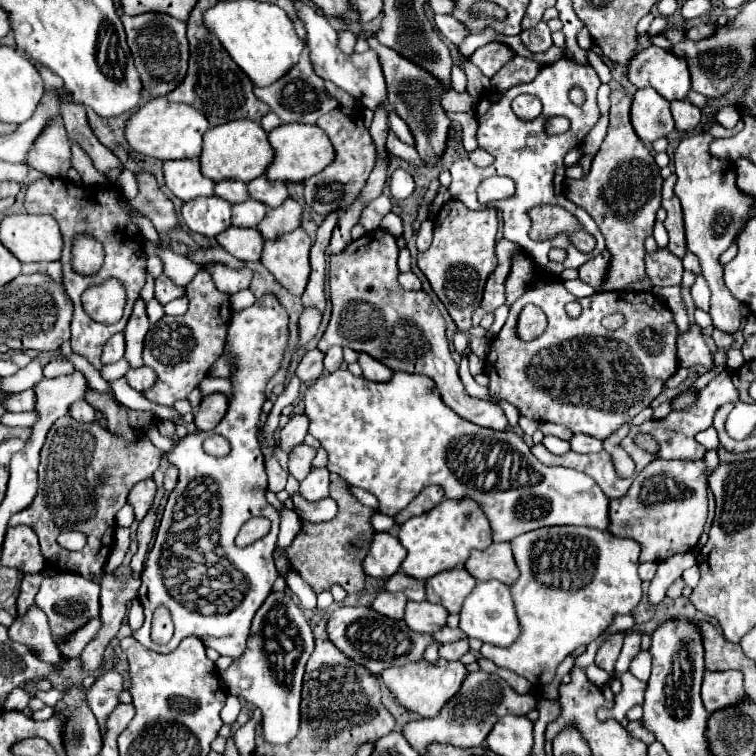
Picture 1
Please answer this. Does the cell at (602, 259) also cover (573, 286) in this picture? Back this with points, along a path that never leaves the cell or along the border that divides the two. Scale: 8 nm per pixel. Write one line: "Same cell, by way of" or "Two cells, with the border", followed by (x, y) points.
Two cells, with the border (579, 278), (579, 280), (582, 280), (583, 282), (585, 282), (585, 284), (588, 284), (589, 286), (595, 288), (596, 292)

